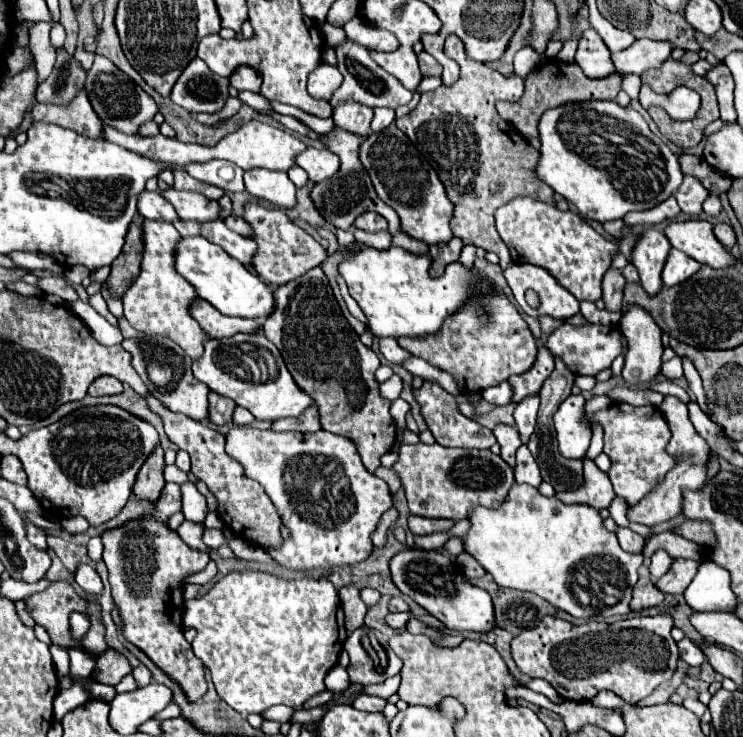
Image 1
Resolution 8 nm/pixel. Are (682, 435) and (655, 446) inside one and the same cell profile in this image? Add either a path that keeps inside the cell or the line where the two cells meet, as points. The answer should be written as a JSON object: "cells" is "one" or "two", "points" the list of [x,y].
{"cells":"two","points":[[671,470],[676,467],[678,458],[667,453],[666,448],[671,440],[672,433],[663,414]]}

